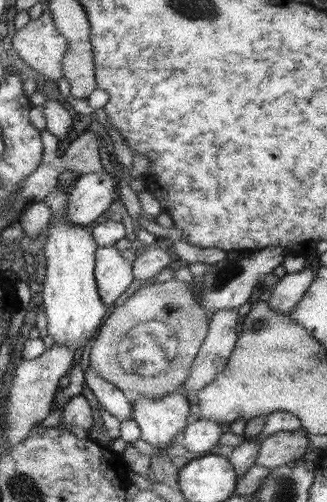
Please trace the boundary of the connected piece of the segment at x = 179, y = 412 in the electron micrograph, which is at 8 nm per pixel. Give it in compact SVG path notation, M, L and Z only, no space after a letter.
M180 391L160 398L137 396L132 400L132 418L140 427L140 438L157 447L159 457L171 445L174 435L187 427L192 419L190 409L187 396Z

